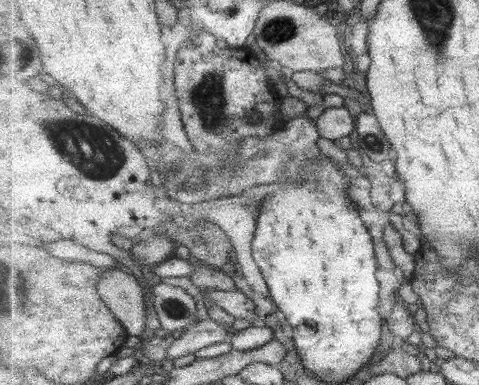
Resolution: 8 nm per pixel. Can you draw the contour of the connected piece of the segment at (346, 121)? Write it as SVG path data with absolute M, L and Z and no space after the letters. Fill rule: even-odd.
M344 106L331 107L326 108L325 113L316 119L316 124L321 137L335 141L354 133L356 120Z

